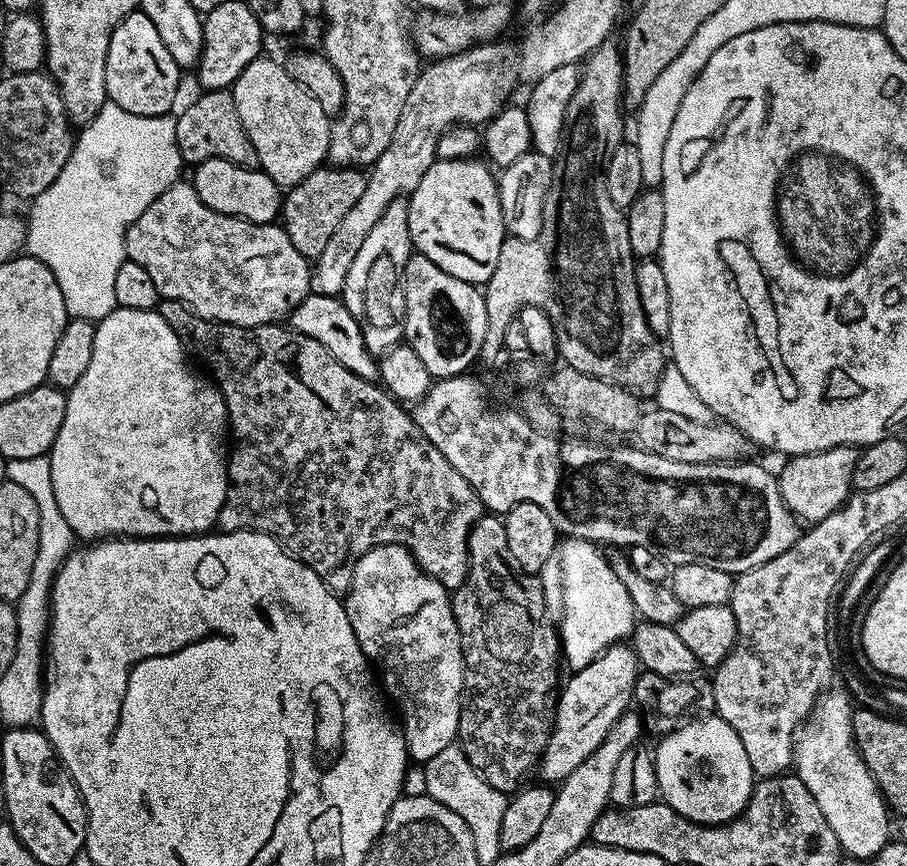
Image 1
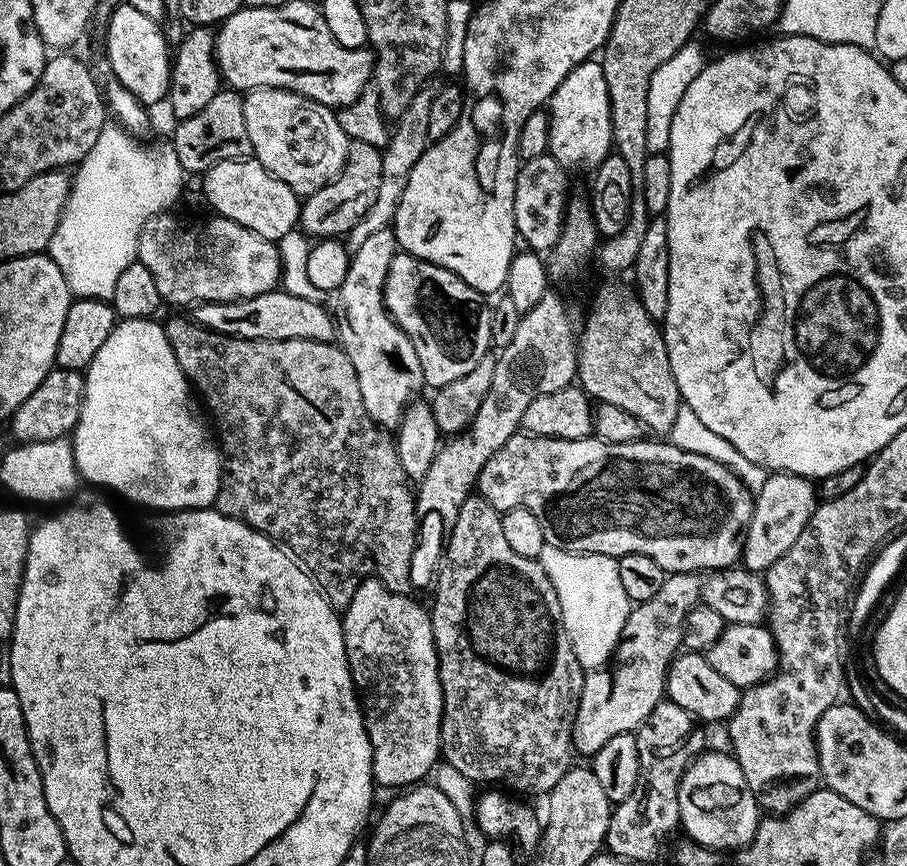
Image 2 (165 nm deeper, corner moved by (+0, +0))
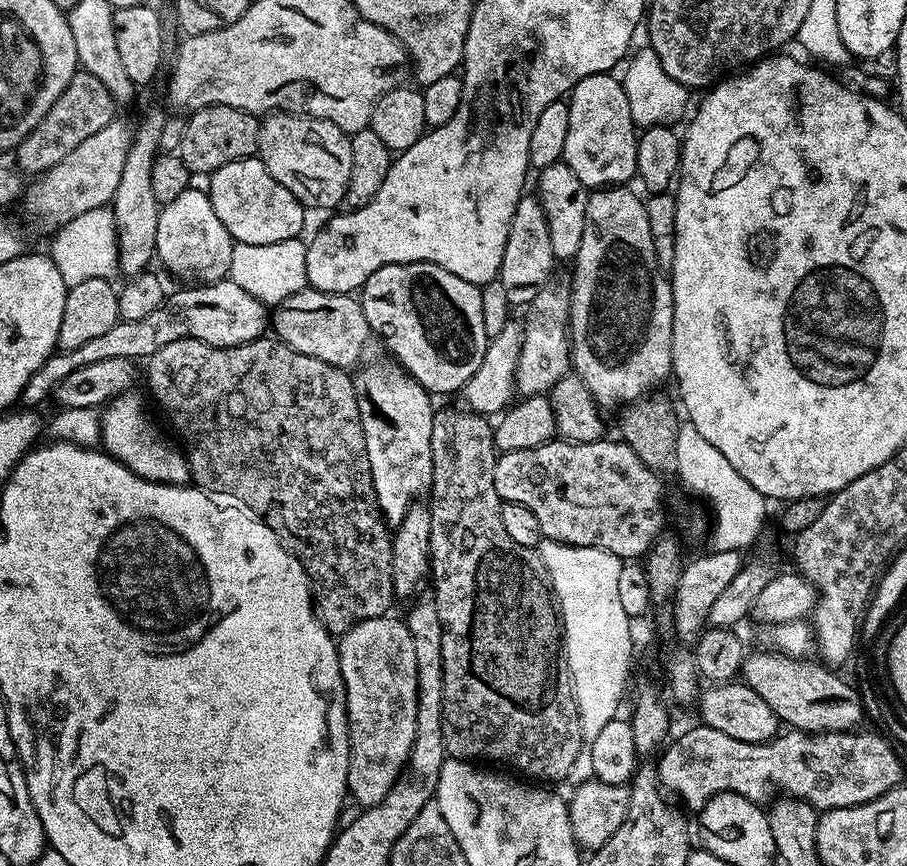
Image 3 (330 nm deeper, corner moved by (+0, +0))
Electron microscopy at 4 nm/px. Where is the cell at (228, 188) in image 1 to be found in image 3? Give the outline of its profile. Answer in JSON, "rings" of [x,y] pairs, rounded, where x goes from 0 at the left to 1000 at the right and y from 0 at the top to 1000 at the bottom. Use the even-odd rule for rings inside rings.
{"rings":[[[272,180],[258,187],[249,187],[239,199],[228,204],[227,221],[240,247],[245,261],[254,266],[260,282],[293,284],[302,279],[327,276],[335,263],[337,241],[330,229],[320,224],[307,206],[293,196],[293,192],[282,180]]]}

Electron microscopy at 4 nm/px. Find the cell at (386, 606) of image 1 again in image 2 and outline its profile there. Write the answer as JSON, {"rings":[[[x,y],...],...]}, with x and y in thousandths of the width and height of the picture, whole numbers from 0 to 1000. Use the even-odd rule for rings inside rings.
{"rings":[[[400,670],[390,681],[383,702],[377,707],[379,740],[388,788],[399,809],[401,837],[410,863],[410,900],[423,910],[445,912],[469,900],[486,876],[485,844],[487,843],[487,788],[485,761],[481,754],[476,708],[453,687],[430,681],[420,670]]]}

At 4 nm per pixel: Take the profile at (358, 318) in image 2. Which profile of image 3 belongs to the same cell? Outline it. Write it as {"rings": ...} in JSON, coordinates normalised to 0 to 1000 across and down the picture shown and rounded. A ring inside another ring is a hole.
{"rings":[[[428,416],[420,420],[402,419],[391,431],[390,447],[415,582],[419,585],[420,597],[436,607],[448,598],[450,585],[460,581],[466,574],[463,572],[466,568],[469,572],[476,562],[474,501],[479,470],[474,454],[440,420]]]}

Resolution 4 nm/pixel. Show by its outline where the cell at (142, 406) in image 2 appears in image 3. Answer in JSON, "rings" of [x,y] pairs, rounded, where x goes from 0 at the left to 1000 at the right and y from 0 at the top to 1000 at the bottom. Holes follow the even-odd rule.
{"rings":[[[142,450],[128,458],[114,472],[110,486],[112,501],[110,513],[114,521],[135,533],[148,547],[175,559],[206,560],[209,554],[207,528],[197,516],[194,517],[176,500],[176,494],[163,482],[159,462]]]}

